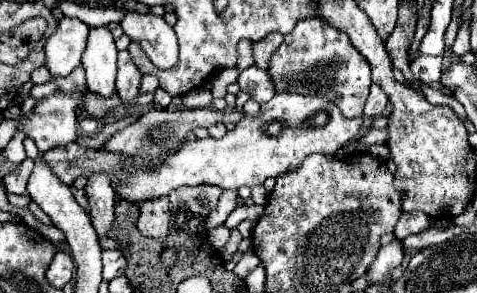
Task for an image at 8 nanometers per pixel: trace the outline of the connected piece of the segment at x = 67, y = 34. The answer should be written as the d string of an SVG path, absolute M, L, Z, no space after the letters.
M62 18L56 32L46 40L46 68L52 76L66 76L78 64L86 48L88 26L78 18Z

